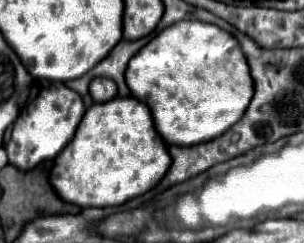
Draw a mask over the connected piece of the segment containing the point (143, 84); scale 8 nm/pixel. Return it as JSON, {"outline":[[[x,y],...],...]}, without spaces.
{"outline":[[[178,21],[160,31],[130,59],[126,79],[132,97],[150,107],[154,127],[166,145],[198,145],[220,137],[242,117],[254,95],[250,69],[238,41],[220,27],[202,21]]]}

